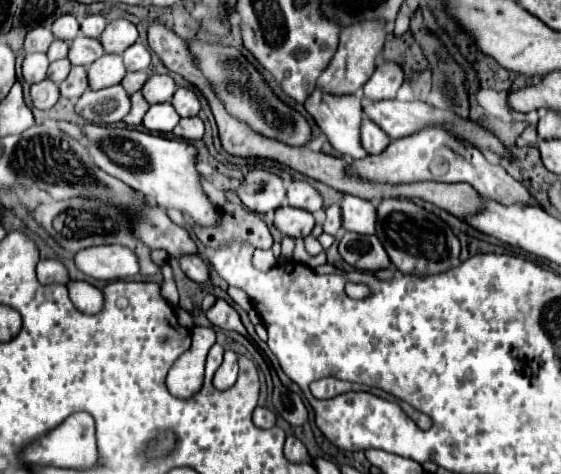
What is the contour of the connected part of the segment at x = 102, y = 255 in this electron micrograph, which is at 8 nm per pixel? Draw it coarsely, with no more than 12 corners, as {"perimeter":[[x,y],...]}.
{"perimeter":[[96,245],[74,265],[102,281],[138,275],[136,255],[122,245]]}

